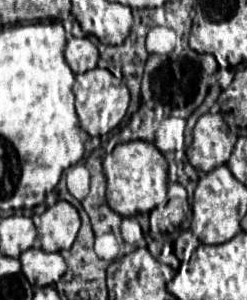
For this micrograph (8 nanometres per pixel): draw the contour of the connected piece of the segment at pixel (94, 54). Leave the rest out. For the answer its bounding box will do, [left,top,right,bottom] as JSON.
[65,36,99,74]

